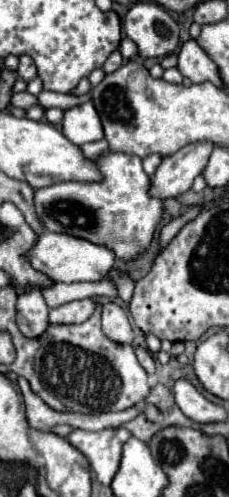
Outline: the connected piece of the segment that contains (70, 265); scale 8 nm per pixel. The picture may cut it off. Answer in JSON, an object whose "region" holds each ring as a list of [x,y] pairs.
{"region":[[[44,231],[38,235],[38,245],[28,253],[28,259],[34,269],[46,273],[54,281],[60,283],[76,283],[76,281],[100,281],[106,277],[116,257],[110,247],[98,247],[96,243],[86,243],[86,239],[78,239],[74,235],[62,235]]]}

